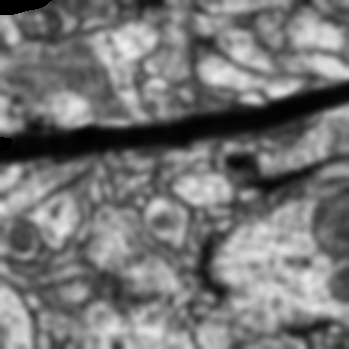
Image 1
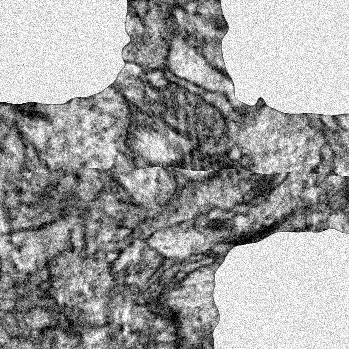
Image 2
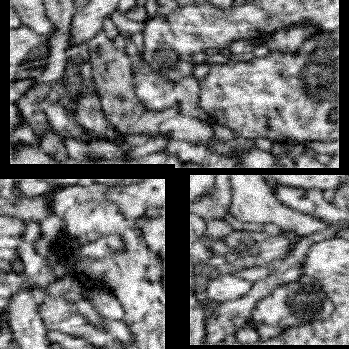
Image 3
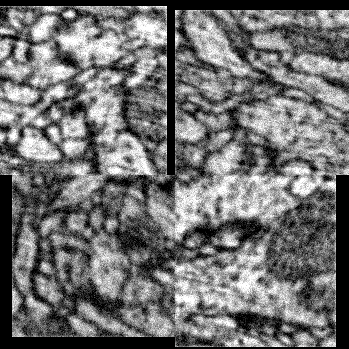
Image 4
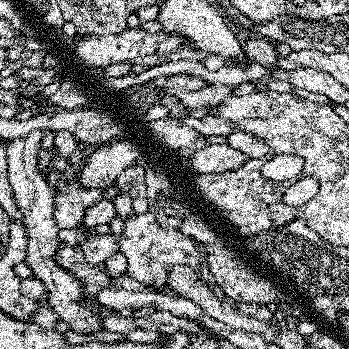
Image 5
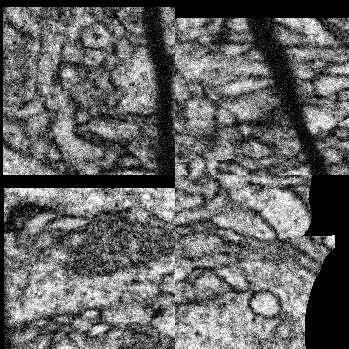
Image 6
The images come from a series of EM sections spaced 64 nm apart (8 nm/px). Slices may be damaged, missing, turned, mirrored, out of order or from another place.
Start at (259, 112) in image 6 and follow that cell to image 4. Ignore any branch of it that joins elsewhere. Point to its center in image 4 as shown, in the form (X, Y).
(72, 125)

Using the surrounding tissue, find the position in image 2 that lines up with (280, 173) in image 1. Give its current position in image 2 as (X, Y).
(252, 230)

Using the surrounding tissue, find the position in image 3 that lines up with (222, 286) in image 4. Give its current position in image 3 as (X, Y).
(259, 106)

